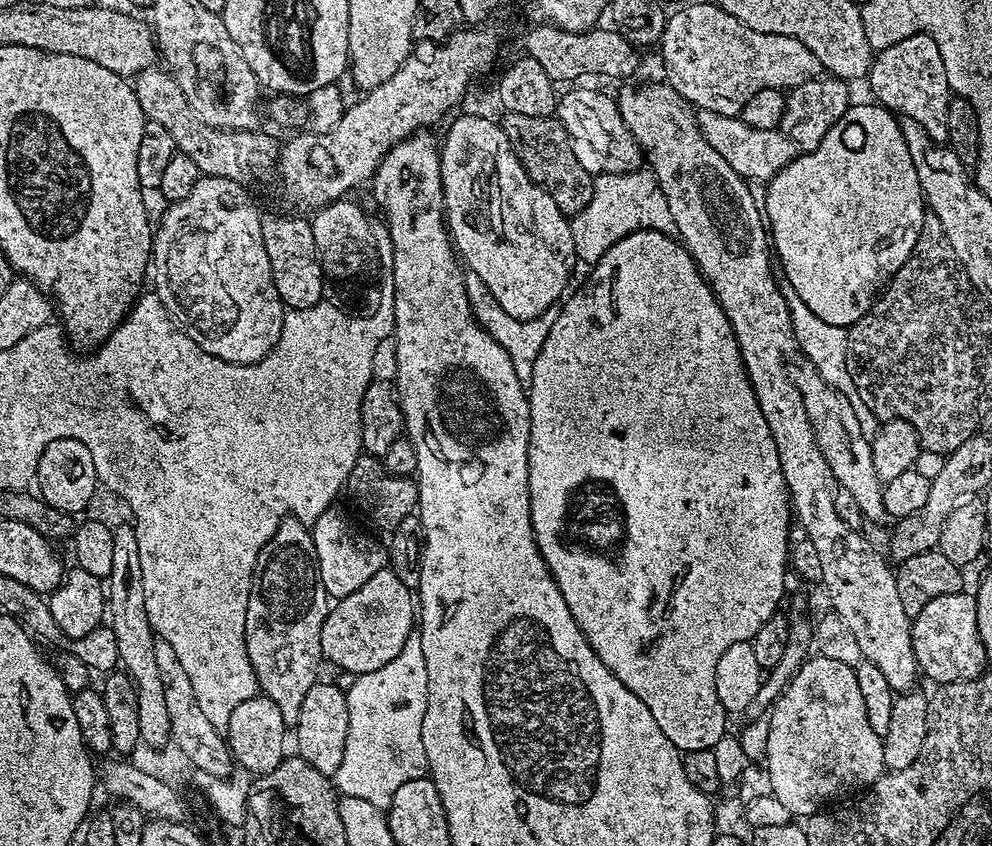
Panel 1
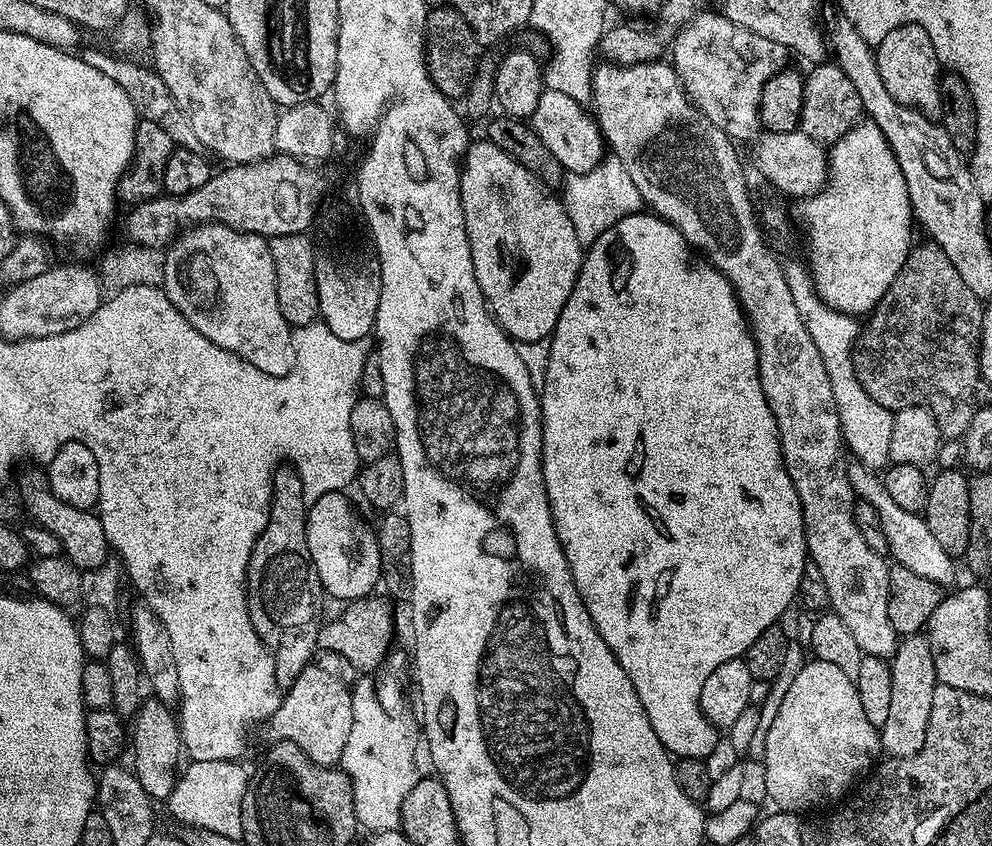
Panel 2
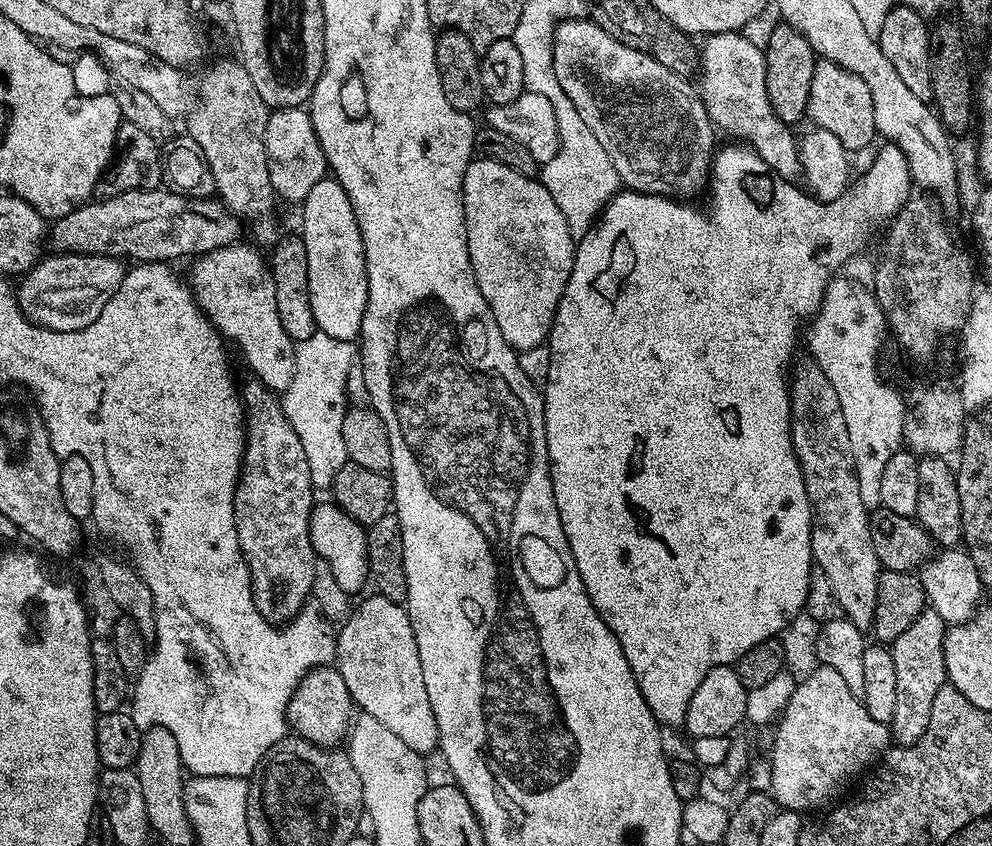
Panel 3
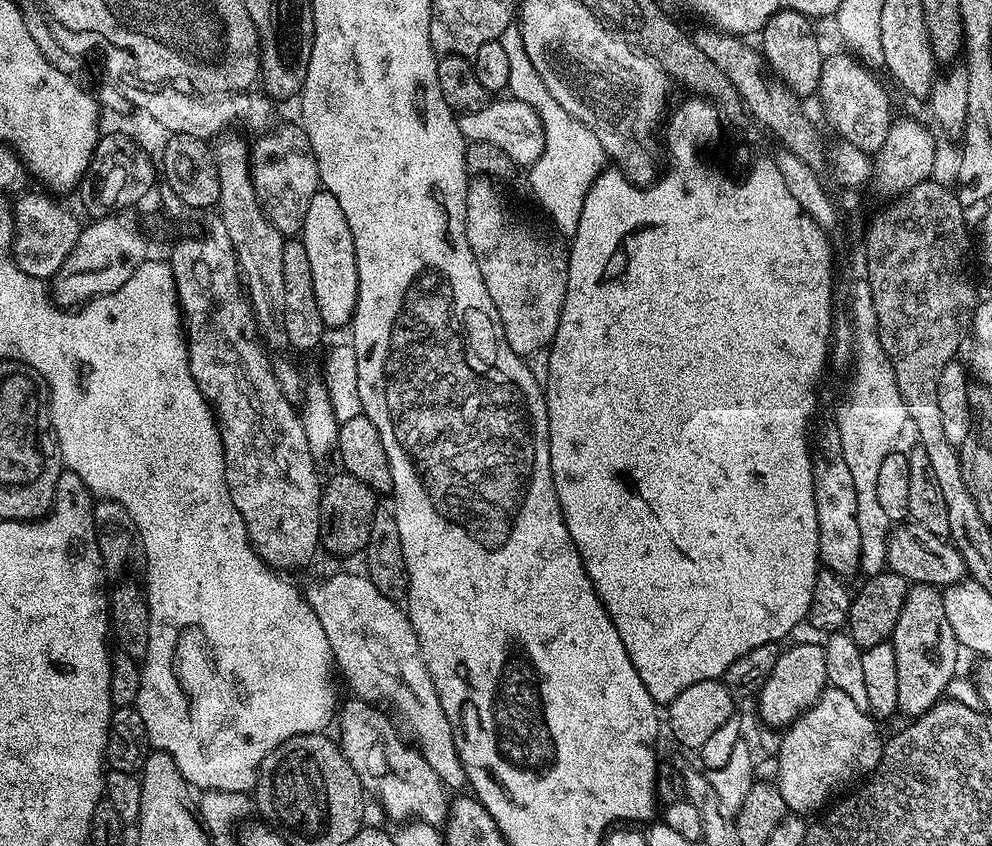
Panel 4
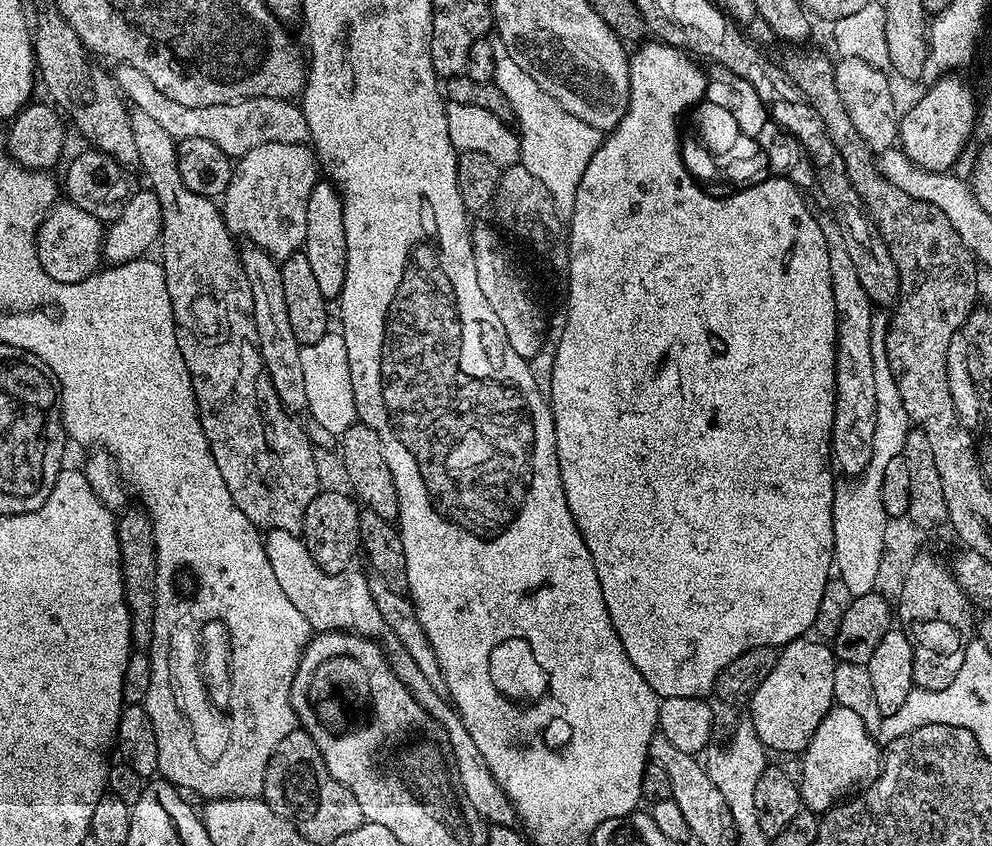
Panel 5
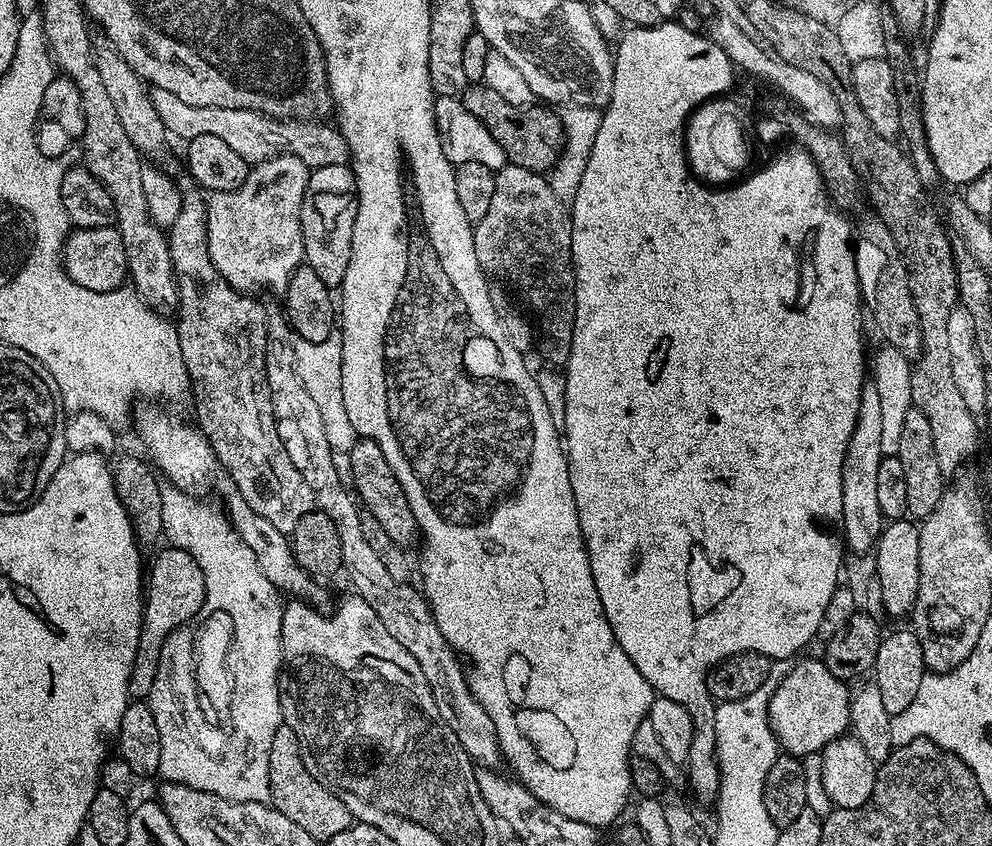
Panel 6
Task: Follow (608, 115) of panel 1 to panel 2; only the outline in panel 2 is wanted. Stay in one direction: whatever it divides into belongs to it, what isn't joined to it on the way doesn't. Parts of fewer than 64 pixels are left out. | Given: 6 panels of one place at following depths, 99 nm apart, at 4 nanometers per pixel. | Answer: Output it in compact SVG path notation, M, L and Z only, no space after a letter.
M545 87L542 98L538 98L538 106L530 118L530 127L538 134L542 146L554 154L565 173L575 174L588 172L595 168L606 156L606 141L595 119L586 111L579 100L562 94L562 90Z

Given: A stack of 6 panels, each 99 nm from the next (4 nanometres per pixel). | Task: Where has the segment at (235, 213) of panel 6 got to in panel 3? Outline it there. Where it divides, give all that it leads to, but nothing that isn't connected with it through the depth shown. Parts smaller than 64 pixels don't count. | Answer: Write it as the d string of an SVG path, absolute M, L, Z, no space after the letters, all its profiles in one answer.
M307 107L277 108L266 122L266 158L273 193L299 205L318 181L329 171L328 159L318 142L311 111Z

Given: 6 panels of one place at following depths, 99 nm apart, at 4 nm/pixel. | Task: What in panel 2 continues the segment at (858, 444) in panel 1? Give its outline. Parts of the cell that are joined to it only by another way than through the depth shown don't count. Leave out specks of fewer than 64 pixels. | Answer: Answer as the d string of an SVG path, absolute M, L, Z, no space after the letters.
M849 463L848 477L852 483L852 491L857 497L876 510L882 526L882 534L886 534L891 559L901 568L914 570L914 574L922 574L930 578L930 582L947 586L956 576L956 568L952 565L955 564L954 557L946 554L946 550L942 550L940 543L934 539L934 534L930 534L928 523L924 521L923 515L920 512L902 510L902 506L894 506L894 498L886 494L883 479L875 471L865 468L863 464Z

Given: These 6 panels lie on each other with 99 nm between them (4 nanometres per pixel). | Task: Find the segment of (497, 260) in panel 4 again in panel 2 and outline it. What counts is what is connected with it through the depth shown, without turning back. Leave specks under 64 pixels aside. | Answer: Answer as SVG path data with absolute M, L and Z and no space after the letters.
M481 138L480 141L469 143L468 151L465 152L464 158L462 161L462 167L460 170L460 197L462 198L462 214L464 215L464 221L466 222L466 234L468 235L468 241L470 242L470 258L474 262L474 278L478 278L478 286L482 290L482 294L484 295L484 300L488 303L488 307L492 309L492 314L495 316L496 321L500 324L500 327L504 329L505 332L508 333L509 336L512 337L513 341L519 342L520 344L533 344L534 342L538 342L539 340L548 340L551 337L552 332L556 328L556 323L558 322L558 318L562 314L562 306L566 306L566 298L570 298L570 290L574 290L574 282L578 278L578 274L580 273L580 265L584 262L584 253L585 249L578 242L578 234L574 234L574 222L570 222L570 218L568 217L567 210L564 209L563 203L559 199L556 200L551 196L549 189L545 187L545 185L540 183L539 178L537 178L530 170L526 170L523 168L514 158L510 158L510 154L506 154L501 148L498 146L494 146L492 141L487 138Z

